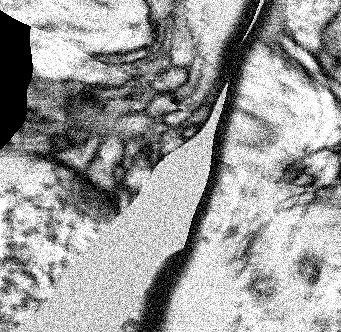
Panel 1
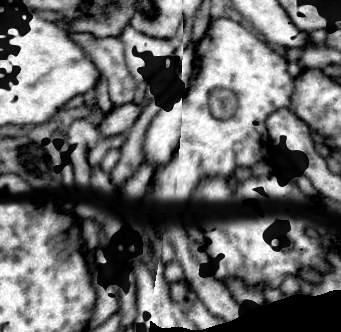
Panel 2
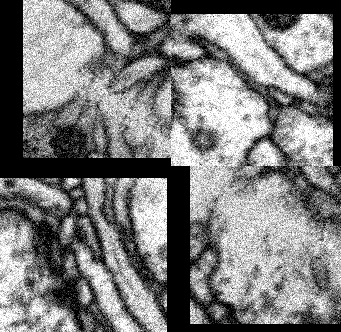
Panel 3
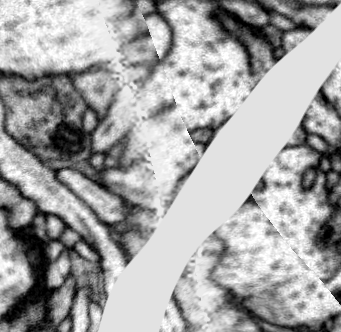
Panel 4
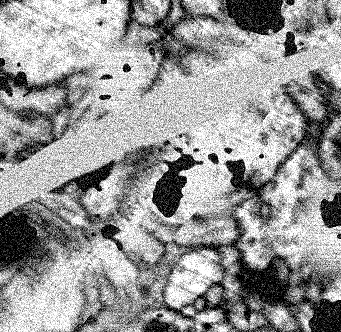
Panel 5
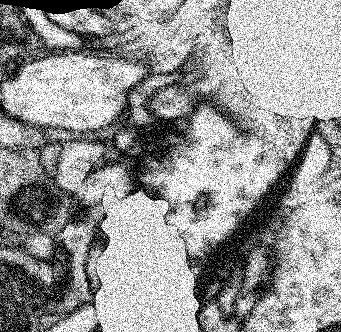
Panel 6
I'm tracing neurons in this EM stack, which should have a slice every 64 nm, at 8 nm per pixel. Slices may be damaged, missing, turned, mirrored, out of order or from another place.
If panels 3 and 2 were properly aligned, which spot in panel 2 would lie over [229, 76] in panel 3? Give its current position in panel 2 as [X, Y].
[241, 39]

